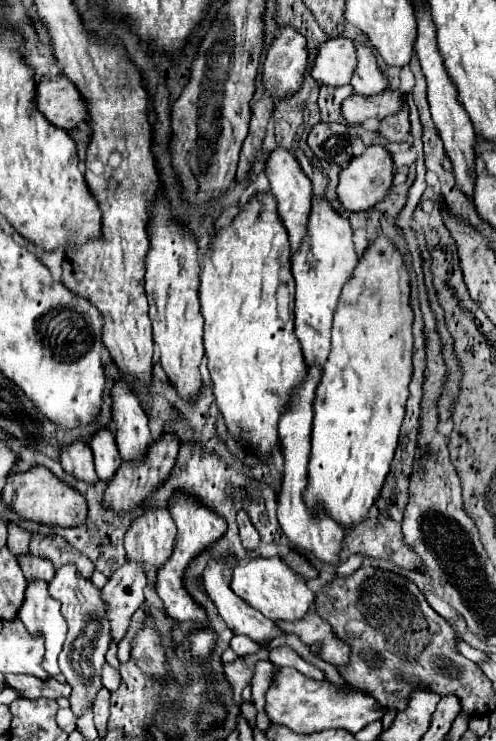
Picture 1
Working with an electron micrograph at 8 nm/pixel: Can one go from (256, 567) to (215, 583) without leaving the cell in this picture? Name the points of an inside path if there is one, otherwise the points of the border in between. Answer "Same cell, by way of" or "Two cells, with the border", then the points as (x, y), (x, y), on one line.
Two cells, with the border (229, 578), (231, 590), (241, 600), (244, 600), (251, 608), (256, 608), (269, 620), (277, 623)

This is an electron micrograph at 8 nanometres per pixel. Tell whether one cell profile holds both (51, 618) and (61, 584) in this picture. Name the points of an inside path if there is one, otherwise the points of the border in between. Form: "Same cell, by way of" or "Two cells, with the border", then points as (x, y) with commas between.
Two cells, with the border (48, 585), (49, 596), (60, 602), (60, 611), (68, 626), (66, 640), (58, 657), (61, 673)

